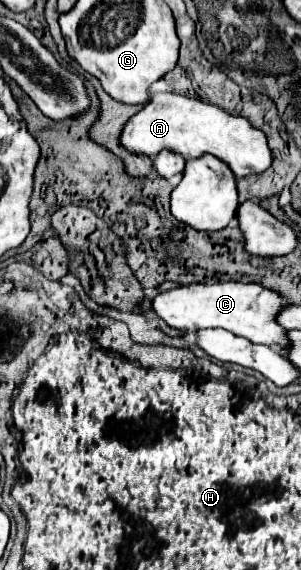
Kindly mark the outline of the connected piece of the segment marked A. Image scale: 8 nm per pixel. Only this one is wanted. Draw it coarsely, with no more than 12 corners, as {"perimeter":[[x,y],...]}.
{"perimeter":[[178,93],[150,99],[122,127],[138,155],[210,153],[236,177],[272,163],[248,119]]}

